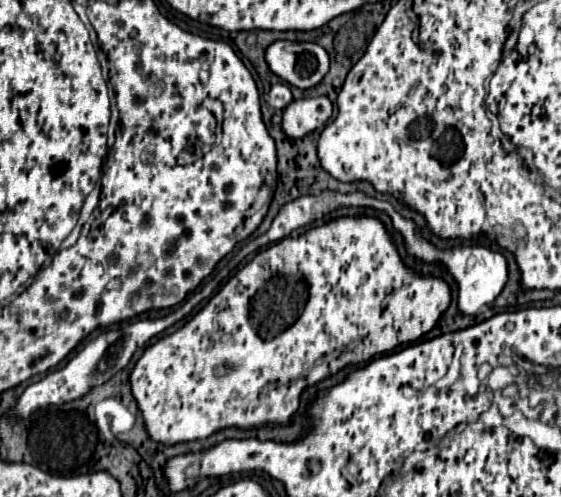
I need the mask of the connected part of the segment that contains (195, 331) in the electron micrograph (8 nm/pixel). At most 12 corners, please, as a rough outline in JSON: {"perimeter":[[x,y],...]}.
{"perimeter":[[374,215],[260,251],[130,373],[162,445],[290,425],[436,327]]}

